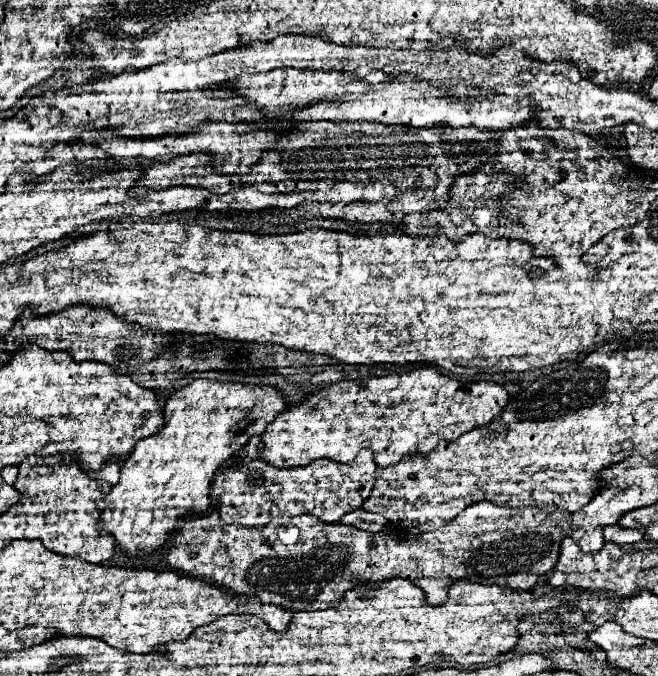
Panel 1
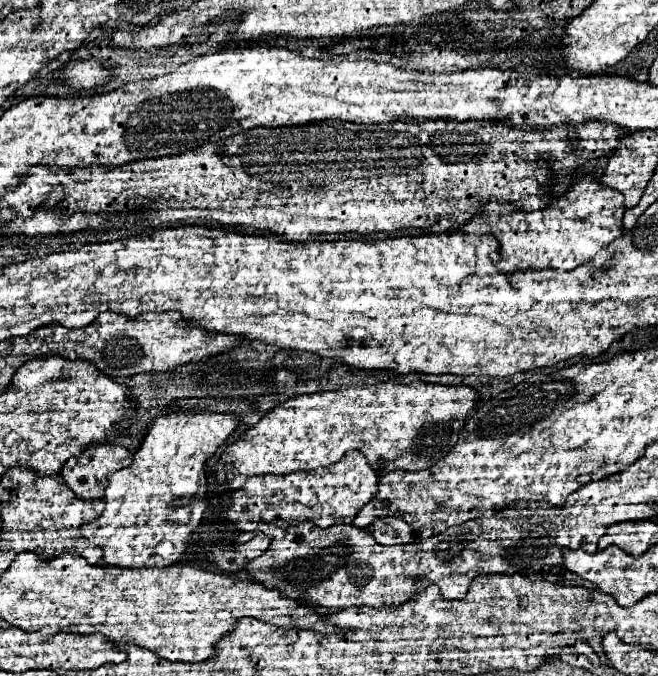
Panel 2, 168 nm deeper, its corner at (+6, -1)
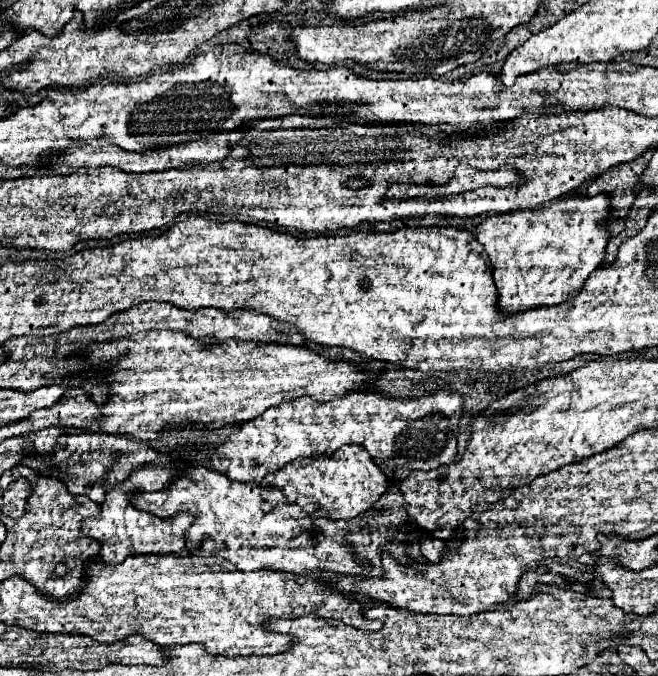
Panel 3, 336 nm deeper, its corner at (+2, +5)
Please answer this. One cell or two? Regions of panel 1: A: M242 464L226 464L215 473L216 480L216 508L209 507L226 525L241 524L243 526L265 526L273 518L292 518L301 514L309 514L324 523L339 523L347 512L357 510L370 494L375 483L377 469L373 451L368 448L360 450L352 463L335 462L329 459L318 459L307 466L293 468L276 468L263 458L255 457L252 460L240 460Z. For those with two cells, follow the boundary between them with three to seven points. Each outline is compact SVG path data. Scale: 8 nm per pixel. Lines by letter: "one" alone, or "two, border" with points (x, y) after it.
A: one

